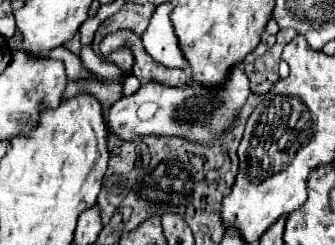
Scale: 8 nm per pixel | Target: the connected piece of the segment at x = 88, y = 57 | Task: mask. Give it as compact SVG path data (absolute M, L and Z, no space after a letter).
M83 46L80 58L84 67L93 75L106 77L107 80L119 80L121 77L129 76L131 73L121 71L115 64L110 63L96 55L91 46Z

